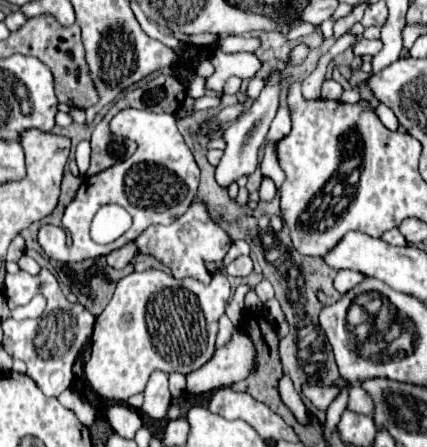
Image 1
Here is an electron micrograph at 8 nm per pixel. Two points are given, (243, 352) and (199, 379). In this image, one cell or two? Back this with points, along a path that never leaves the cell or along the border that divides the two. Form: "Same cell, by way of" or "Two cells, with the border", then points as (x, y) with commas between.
Same cell, by way of (238, 366)

